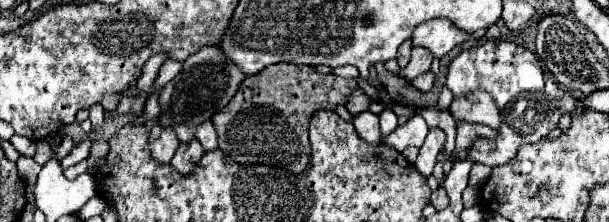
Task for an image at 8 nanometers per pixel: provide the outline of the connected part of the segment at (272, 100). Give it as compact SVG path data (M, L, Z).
M277 63L259 71L259 75L247 77L231 103L213 117L213 127L217 129L219 149L237 163L261 163L269 167L283 167L291 173L303 173L309 167L311 143L309 143L309 119L319 109L335 109L337 105L347 105L351 93L357 89L355 79L345 79L337 75L323 75L315 67L309 65L293 65L293 63Z

